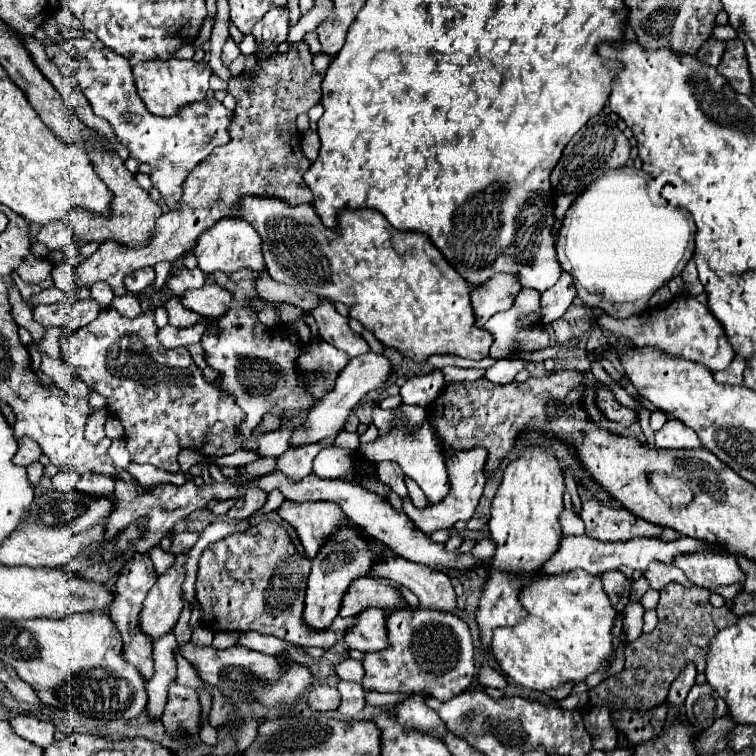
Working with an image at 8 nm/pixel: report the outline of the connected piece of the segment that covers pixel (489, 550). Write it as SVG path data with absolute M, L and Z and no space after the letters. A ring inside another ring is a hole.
M486 538L477 542L471 553L479 559L490 559L495 554L495 546L490 538Z

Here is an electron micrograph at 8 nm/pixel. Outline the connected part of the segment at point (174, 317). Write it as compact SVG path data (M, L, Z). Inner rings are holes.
M173 297L173 299L167 301L167 313L169 313L169 323L173 327L193 327L201 319L193 311L187 311L177 297Z

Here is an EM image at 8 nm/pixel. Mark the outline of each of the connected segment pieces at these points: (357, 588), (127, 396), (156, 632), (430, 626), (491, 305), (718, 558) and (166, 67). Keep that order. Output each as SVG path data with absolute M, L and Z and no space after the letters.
M361 577L351 583L347 589L347 595L343 595L343 605L339 609L341 617L357 615L359 611L365 611L367 607L379 607L379 609L391 609L397 603L401 603L401 595L383 583L375 583L373 577Z
M107 307L99 313L95 321L75 331L69 339L61 335L61 353L65 365L79 375L79 379L93 387L93 391L101 393L107 399L107 409L123 423L125 427L125 443L131 453L131 461L149 463L159 469L177 473L179 463L177 455L185 447L199 449L205 455L231 455L239 449L237 425L243 419L243 411L237 407L233 397L221 397L221 391L207 383L193 363L189 351L185 347L165 349L157 339L157 325L153 321L153 311L147 309L143 315L129 319L119 315L113 307Z
M189 551L175 555L175 563L159 577L143 603L141 629L151 639L157 639L171 631L179 619L179 613L183 609L181 583L185 579L187 553Z
M393 611L387 617L389 647L379 653L367 653L363 667L363 689L379 693L425 691L429 697L447 701L463 693L475 677L473 641L465 621L443 611Z
M497 273L491 281L487 281L487 285L475 287L471 293L471 303L477 323L485 325L495 313L507 311L515 303L519 291L521 285L517 283L517 279L505 273Z
M729 553L683 555L683 559L675 559L673 565L679 567L695 585L705 587L705 589L745 581L745 573L739 569L737 557Z
M173 57L169 61L139 63L133 67L133 75L137 81L137 91L151 113L175 115L175 111L179 111L179 107L187 107L191 103L197 103L207 95L211 69L205 63L193 63L193 61Z

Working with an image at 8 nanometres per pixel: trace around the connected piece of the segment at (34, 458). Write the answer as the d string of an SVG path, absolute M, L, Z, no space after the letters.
M25 437L25 439L19 441L19 451L15 453L13 463L21 465L21 467L27 467L31 463L37 463L39 457L41 457L41 447L33 439Z

